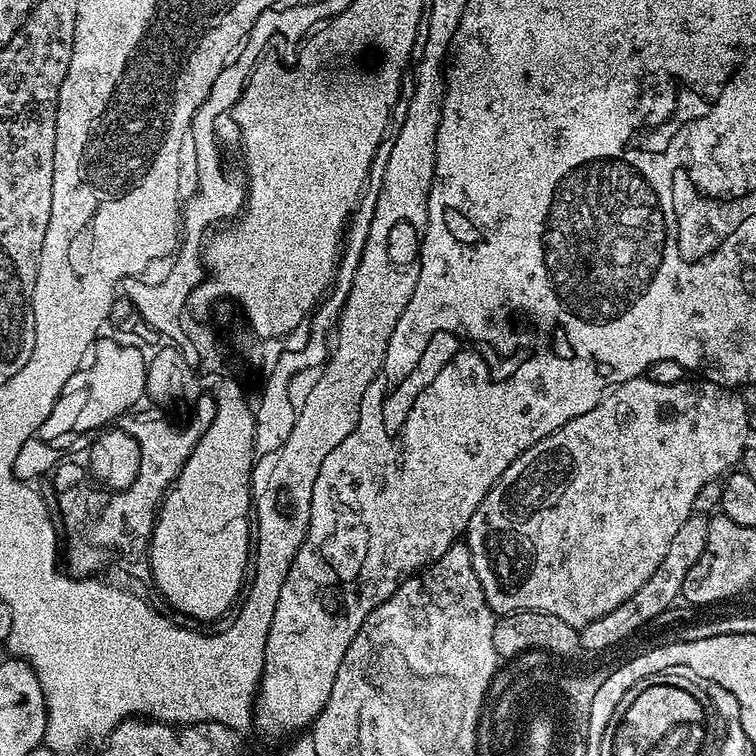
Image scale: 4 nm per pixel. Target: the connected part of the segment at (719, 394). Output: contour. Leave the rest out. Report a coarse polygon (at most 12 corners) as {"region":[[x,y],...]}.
{"region":[[619,384],[466,533],[493,613],[579,630],[748,446],[743,397]]}

